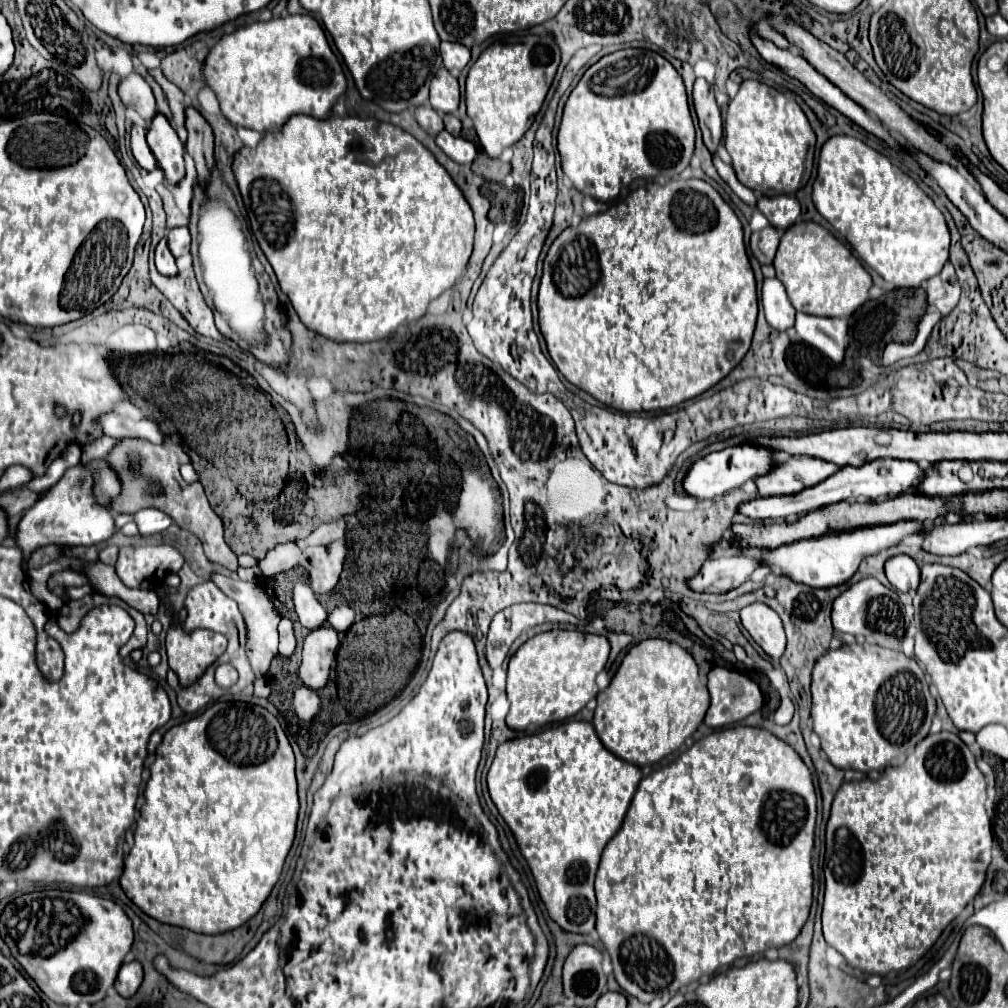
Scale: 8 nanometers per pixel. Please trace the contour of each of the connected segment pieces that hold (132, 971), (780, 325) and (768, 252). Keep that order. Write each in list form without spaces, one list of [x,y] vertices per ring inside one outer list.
[[[137,960],[133,962],[125,962],[117,974],[117,980],[115,980],[115,990],[123,996],[123,998],[129,998],[137,992],[139,984],[143,980],[143,968]]]
[[[765,278],[761,290],[761,302],[767,322],[775,330],[787,330],[795,322],[795,308],[791,306],[783,284],[777,278]]]
[[[765,226],[751,234],[751,252],[761,264],[771,264],[779,246],[779,232],[773,226]]]

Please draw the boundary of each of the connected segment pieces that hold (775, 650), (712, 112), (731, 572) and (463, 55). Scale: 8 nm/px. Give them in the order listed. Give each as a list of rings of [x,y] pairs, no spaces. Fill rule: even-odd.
[[[749,604],[741,610],[741,624],[751,638],[777,662],[785,652],[785,632],[781,618],[767,604]]]
[[[705,78],[695,80],[693,106],[695,106],[699,126],[703,132],[703,142],[709,148],[709,152],[715,152],[719,138],[721,138],[721,132],[723,132],[723,122],[721,122],[719,106],[715,102],[713,84],[709,84]]]
[[[729,556],[729,558],[709,558],[701,566],[701,572],[689,580],[689,588],[693,592],[713,592],[713,594],[725,594],[739,584],[747,580],[747,576],[759,568],[761,564],[751,558],[739,558],[739,556]]]
[[[441,42],[441,56],[443,56],[443,64],[447,70],[463,70],[471,58],[469,48],[461,46],[461,44],[453,44],[453,42]]]

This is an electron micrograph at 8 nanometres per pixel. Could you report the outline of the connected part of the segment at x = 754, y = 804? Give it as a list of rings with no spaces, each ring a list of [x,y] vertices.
[[[735,726],[735,728],[715,730],[709,736],[695,742],[673,764],[645,776],[639,782],[639,788],[633,796],[633,802],[627,810],[621,830],[609,840],[609,844],[601,854],[595,878],[595,894],[597,894],[595,928],[611,956],[613,974],[619,986],[637,1000],[651,1002],[653,998],[673,996],[681,986],[699,980],[705,974],[713,974],[715,970],[731,965],[737,958],[763,954],[767,948],[781,948],[791,940],[795,940],[811,908],[811,894],[813,894],[811,850],[815,834],[815,816],[817,816],[817,798],[809,768],[803,764],[799,754],[789,744],[785,744],[783,740],[761,728]]]

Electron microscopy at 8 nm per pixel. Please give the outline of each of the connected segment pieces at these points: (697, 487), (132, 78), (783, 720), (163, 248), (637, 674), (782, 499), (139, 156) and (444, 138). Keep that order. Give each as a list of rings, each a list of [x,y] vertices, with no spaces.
[[[741,444],[733,448],[725,448],[721,452],[713,452],[705,456],[703,460],[697,460],[689,474],[683,480],[683,488],[689,496],[695,496],[699,500],[711,500],[717,496],[723,496],[735,488],[739,488],[743,482],[753,480],[757,476],[765,476],[765,472],[771,472],[775,468],[775,452],[771,448],[753,446],[753,444]]]
[[[133,72],[133,74],[129,74],[127,78],[121,80],[119,96],[121,96],[121,100],[127,108],[133,108],[135,112],[139,112],[139,116],[147,124],[151,124],[153,116],[157,114],[155,96],[151,92],[151,86],[137,72]]]
[[[783,696],[781,698],[781,706],[775,712],[775,722],[785,726],[785,724],[791,722],[791,718],[793,718],[793,702],[791,702],[789,696]]]
[[[161,240],[157,244],[157,250],[155,250],[155,266],[157,266],[157,270],[163,276],[177,276],[177,272],[179,272],[177,266],[175,266],[173,254],[167,248],[167,240]]]
[[[643,640],[625,654],[611,684],[597,694],[593,726],[611,754],[645,766],[677,750],[697,730],[707,708],[709,692],[699,680],[693,656],[673,642]]]
[[[873,460],[869,464],[863,464],[861,468],[841,468],[837,474],[829,476],[827,480],[823,480],[821,484],[813,486],[813,488],[805,488],[799,494],[793,496],[771,496],[771,498],[757,498],[751,500],[747,504],[741,504],[739,512],[763,522],[763,520],[783,520],[783,518],[797,518],[805,512],[813,512],[817,508],[835,504],[835,502],[843,502],[843,500],[875,500],[881,496],[897,496],[903,492],[913,490],[913,486],[921,480],[923,470],[909,460]]]
[[[131,128],[131,150],[133,150],[133,156],[139,162],[139,166],[153,170],[153,168],[157,168],[157,160],[151,154],[145,136],[147,136],[147,128]]]
[[[441,130],[437,134],[435,142],[457,164],[471,164],[473,158],[475,158],[475,154],[477,154],[477,148],[471,142],[467,142],[463,138],[455,138],[447,130]]]

